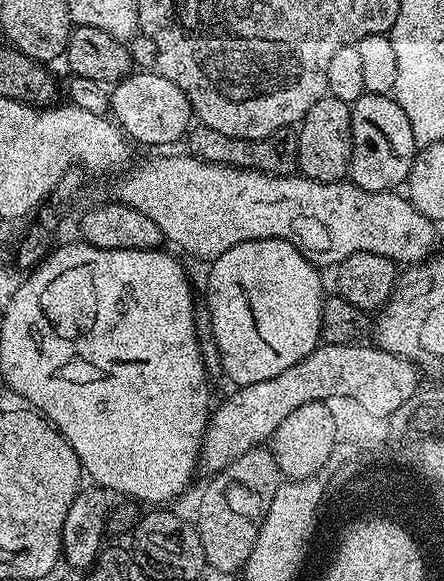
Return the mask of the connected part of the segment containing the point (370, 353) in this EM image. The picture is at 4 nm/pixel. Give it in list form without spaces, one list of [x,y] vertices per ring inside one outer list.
[[[320,344],[307,358],[301,359],[293,368],[285,368],[281,376],[273,380],[261,380],[261,384],[238,387],[223,403],[214,407],[207,421],[207,436],[203,440],[203,452],[199,455],[199,466],[215,476],[235,463],[251,442],[259,441],[268,431],[274,430],[276,422],[300,402],[309,398],[323,397],[330,391],[339,394],[358,395],[363,402],[375,402],[379,414],[387,414],[399,403],[404,403],[421,386],[420,371],[414,362],[396,354],[380,350],[378,345],[356,344],[353,346],[329,346]]]

